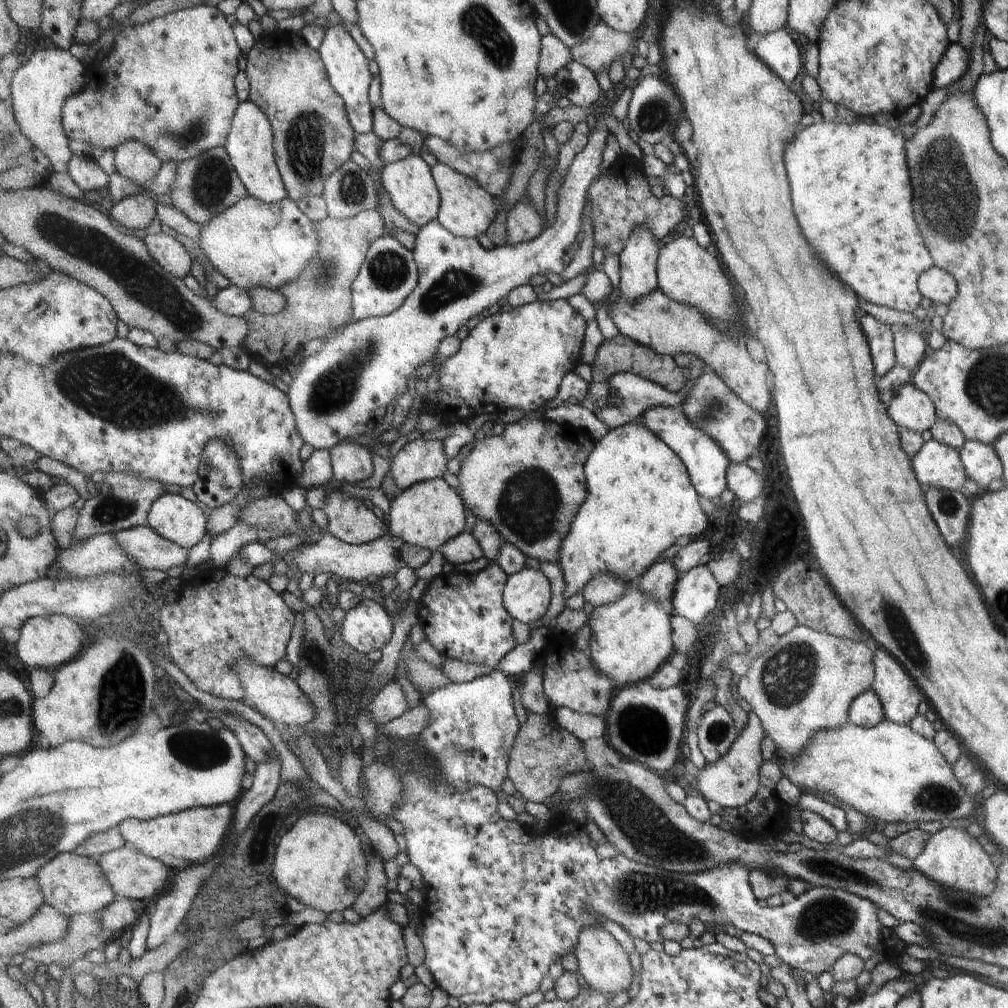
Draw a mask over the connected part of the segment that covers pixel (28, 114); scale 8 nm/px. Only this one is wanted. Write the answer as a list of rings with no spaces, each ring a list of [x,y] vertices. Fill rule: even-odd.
[[[55,48],[35,52],[14,76],[12,83],[15,114],[27,138],[49,156],[55,171],[68,172],[73,158],[69,138],[63,126],[63,109],[67,99],[78,95],[85,86],[85,65],[68,50]]]

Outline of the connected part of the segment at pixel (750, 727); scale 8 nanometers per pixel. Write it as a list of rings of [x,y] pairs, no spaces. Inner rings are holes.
[[[750,711],[747,726],[738,732],[729,750],[715,762],[705,764],[698,770],[694,789],[706,801],[713,800],[720,807],[735,808],[749,802],[758,787],[758,768],[763,762],[759,750],[760,741],[765,736],[758,718]]]

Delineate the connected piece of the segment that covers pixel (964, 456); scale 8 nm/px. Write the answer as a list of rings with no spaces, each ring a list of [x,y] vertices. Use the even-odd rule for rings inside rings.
[[[968,440],[964,442],[957,454],[966,479],[973,480],[977,484],[979,493],[987,491],[993,480],[1002,478],[1001,463],[991,445]]]

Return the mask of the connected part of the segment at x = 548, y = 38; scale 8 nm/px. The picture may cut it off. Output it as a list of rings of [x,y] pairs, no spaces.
[[[550,32],[543,37],[539,76],[544,81],[549,77],[554,79],[557,72],[573,60],[571,49],[565,46],[557,36]]]

